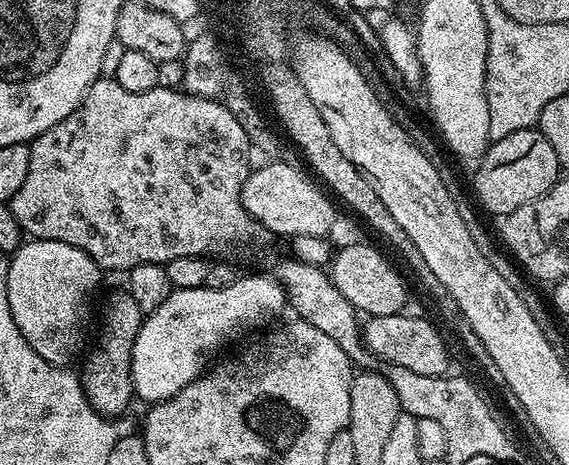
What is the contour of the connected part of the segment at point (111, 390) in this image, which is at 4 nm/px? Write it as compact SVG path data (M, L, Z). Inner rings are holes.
M127 290L116 291L104 303L104 316L100 319L100 336L92 352L84 359L84 368L79 368L80 384L84 396L94 405L98 414L105 417L120 417L131 403L134 403L132 389L132 350L138 331L146 318L138 309L138 301Z

